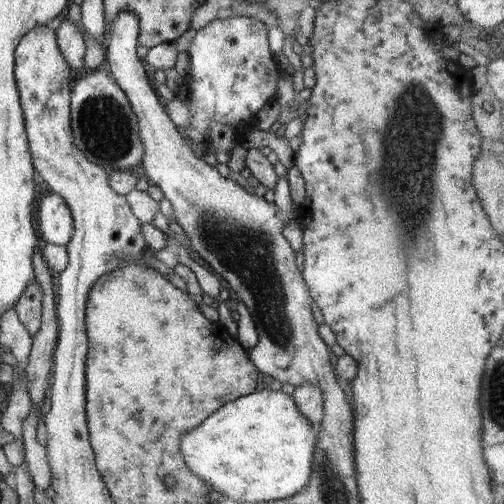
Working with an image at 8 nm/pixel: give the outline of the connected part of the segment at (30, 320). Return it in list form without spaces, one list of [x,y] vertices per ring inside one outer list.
[[[34,278],[15,304],[15,311],[26,330],[33,336],[41,325],[43,292]]]

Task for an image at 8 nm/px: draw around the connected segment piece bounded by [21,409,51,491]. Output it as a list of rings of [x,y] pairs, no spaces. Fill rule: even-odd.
[[[33,409],[31,413],[23,419],[22,434],[25,464],[32,482],[41,491],[45,491],[51,485],[51,470],[47,461],[45,448],[36,441],[36,428],[40,422]]]

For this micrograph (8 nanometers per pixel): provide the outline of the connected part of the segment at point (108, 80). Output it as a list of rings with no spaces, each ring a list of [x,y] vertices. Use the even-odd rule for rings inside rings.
[[[101,69],[87,71],[73,81],[70,97],[70,124],[76,148],[107,173],[123,170],[140,173],[143,144],[139,124],[122,89],[109,72]]]

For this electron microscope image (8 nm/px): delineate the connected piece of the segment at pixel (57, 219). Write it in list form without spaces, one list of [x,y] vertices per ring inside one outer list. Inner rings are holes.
[[[54,192],[44,196],[38,204],[38,231],[50,244],[66,246],[74,234],[71,210],[66,201]]]

